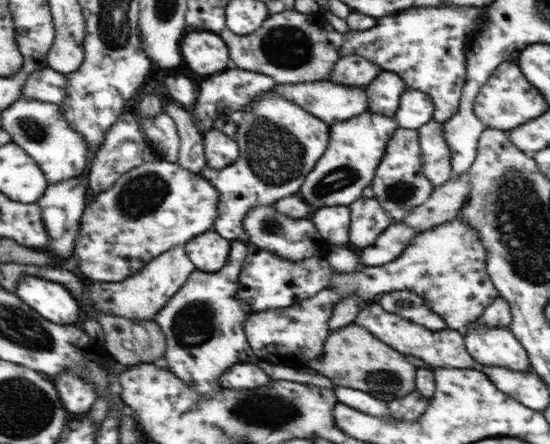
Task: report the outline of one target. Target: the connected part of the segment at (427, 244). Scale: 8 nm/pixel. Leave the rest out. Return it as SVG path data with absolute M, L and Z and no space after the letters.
M454 218L420 232L390 263L364 267L356 273L332 271L330 285L324 288L338 288L342 299L358 294L362 301L378 293L408 290L420 295L449 329L461 331L465 326L476 323L482 312L499 296L486 271L486 257L486 248L476 228Z

